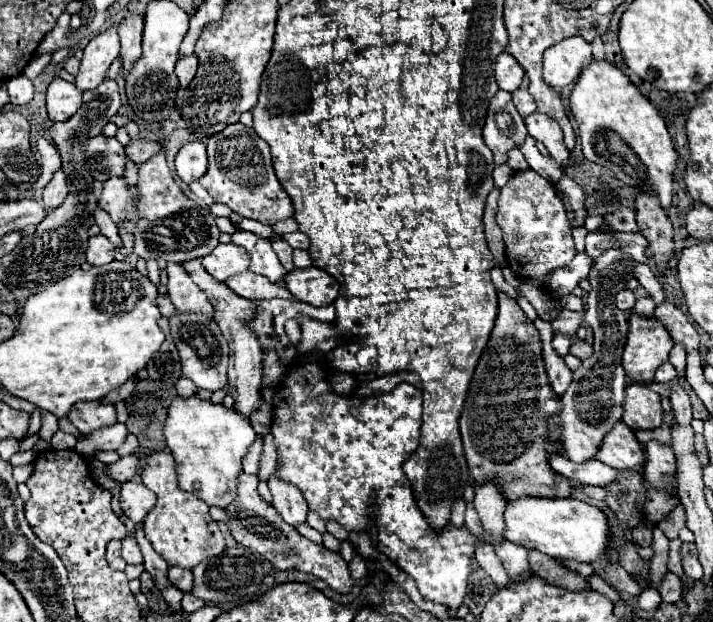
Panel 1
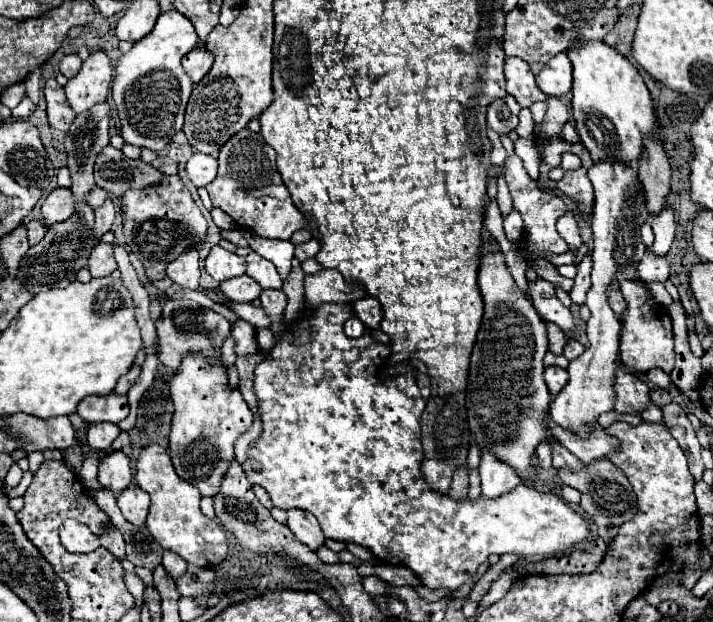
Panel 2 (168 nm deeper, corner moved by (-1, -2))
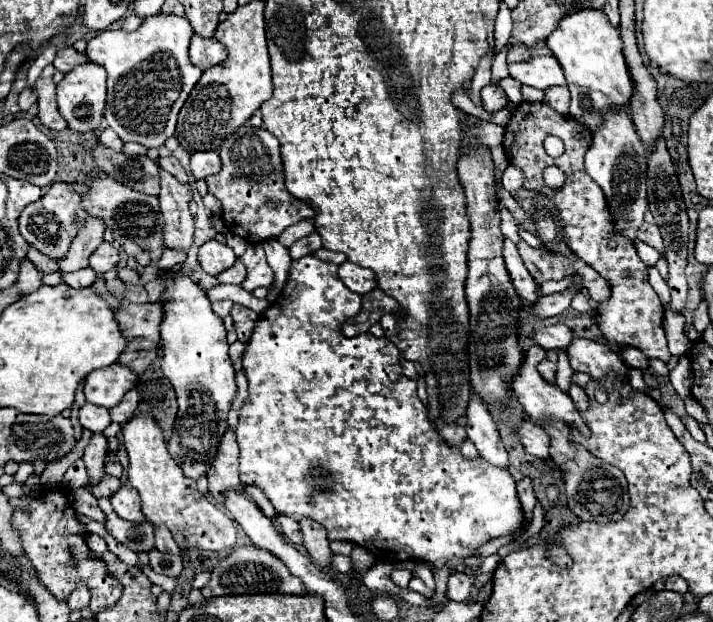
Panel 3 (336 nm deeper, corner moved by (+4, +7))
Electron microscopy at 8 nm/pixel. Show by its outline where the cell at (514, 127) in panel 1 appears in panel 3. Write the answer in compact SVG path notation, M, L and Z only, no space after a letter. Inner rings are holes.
M494 83L486 85L486 87L480 91L480 97L482 97L484 109L486 109L486 111L490 111L490 113L492 113L492 111L502 109L502 107L508 103L506 95L502 93L502 89L500 89L498 85L494 85Z

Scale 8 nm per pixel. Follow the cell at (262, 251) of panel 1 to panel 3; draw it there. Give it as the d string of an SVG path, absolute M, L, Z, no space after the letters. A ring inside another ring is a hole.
M248 245L246 253L240 257L248 275L242 283L242 287L246 291L254 291L256 287L270 287L274 283L274 271L270 269L268 261L266 261L266 255L264 255L264 249L262 245Z

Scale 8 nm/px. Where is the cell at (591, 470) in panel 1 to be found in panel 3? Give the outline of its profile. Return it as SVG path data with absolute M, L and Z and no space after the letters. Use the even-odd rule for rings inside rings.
M522 421L518 425L518 435L526 453L536 457L548 457L548 435L536 423Z

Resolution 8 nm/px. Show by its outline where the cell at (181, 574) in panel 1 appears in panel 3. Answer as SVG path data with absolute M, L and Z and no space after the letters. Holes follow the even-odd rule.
M164 525L154 527L154 541L156 541L156 549L160 549L162 553L180 553L172 533Z

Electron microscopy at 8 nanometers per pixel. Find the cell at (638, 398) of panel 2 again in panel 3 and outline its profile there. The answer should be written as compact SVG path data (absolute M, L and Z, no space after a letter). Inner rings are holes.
M574 335L572 343L566 349L566 355L574 373L588 373L592 379L600 379L606 377L610 371L616 371L628 377L628 369L618 353L598 341Z

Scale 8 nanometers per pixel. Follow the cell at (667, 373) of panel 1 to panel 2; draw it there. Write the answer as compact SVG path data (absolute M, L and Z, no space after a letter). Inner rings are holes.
M653 368L653 370L649 370L647 372L647 378L655 384L655 386L659 386L659 388L671 388L671 378L669 378L669 374L665 374L663 370L659 370L659 368Z

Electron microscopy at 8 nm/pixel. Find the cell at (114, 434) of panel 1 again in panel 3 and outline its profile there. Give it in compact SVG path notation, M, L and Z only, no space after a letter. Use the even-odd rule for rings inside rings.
M84 403L80 409L80 423L84 429L90 429L92 433L102 433L112 423L112 419L106 407Z

